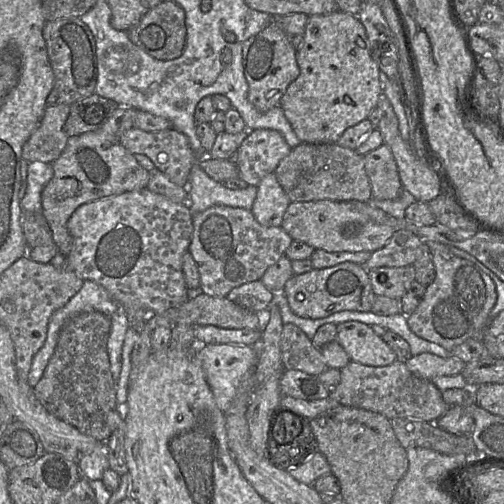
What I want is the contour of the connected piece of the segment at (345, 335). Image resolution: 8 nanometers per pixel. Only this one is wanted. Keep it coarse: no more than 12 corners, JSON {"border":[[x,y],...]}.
{"border":[[360,321],[337,325],[350,361],[391,365],[397,353]]}

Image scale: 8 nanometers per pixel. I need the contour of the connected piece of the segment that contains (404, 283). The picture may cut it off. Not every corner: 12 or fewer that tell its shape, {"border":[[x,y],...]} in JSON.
{"border":[[413,265],[369,272],[375,295],[401,299],[415,280]]}

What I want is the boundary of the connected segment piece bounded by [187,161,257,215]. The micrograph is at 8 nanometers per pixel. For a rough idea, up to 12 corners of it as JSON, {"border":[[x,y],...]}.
{"border":[[198,161],[190,169],[188,206],[216,205],[251,210],[257,188],[227,188]]}

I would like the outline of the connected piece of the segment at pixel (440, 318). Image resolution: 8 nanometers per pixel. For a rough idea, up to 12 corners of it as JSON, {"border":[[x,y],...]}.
{"border":[[426,241],[436,276],[407,316],[451,352],[480,337],[493,280],[450,247]]}

